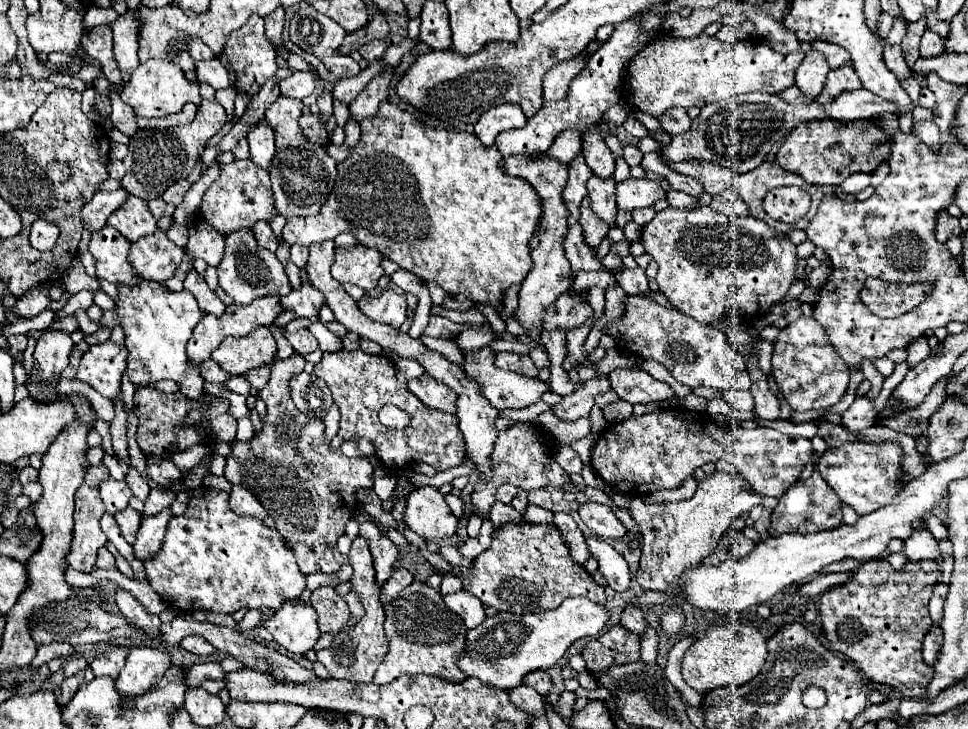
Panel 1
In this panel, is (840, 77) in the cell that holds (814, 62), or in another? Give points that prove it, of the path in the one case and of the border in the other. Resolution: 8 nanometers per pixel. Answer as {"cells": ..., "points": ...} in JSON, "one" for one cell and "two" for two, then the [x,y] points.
{"cells":"two","points":[[817,99],[817,96],[821,94],[822,89],[825,87],[828,73],[832,69]]}

